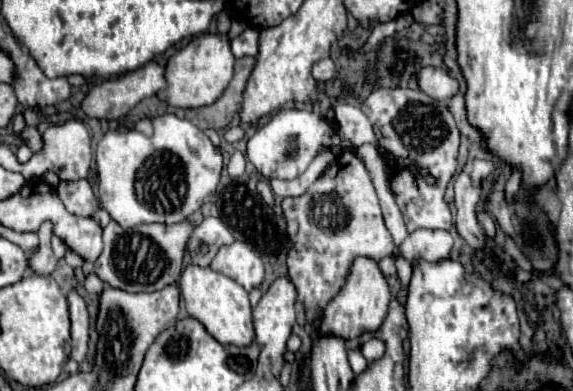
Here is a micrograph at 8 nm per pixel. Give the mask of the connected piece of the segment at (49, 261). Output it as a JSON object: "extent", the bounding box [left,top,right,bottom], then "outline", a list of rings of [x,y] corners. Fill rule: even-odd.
{"extent":[30,222,58,276],"outline":[[[44,222],[38,230],[38,236],[40,236],[40,250],[30,258],[30,266],[34,268],[36,274],[40,276],[48,276],[54,272],[58,260],[54,258],[52,254],[52,248],[50,248],[50,238],[52,238],[52,222]]]}

